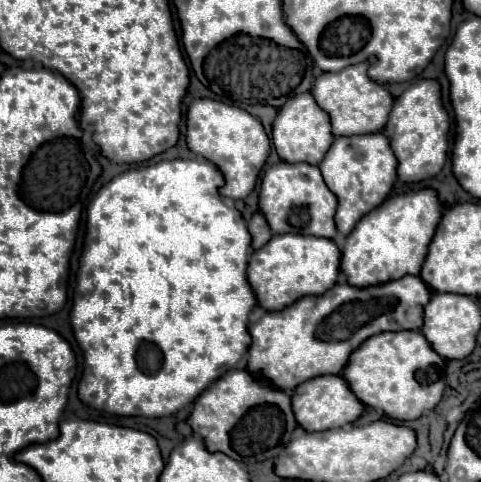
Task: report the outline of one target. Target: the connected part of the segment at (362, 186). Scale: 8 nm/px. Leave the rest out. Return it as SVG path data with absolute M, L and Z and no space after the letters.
M383 131L367 135L335 137L325 159L319 163L319 169L323 173L327 187L339 199L335 223L343 235L349 235L355 223L365 213L381 205L397 181L397 157L393 155L391 139Z

